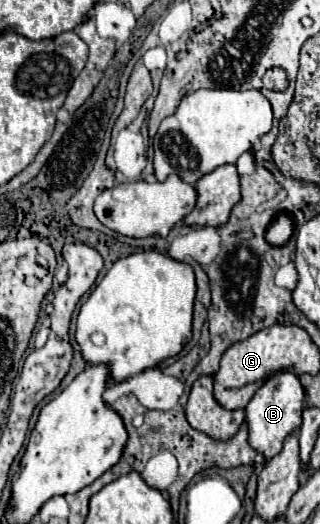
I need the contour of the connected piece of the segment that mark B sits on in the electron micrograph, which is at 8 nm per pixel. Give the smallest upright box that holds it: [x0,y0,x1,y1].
[245,371,303,461]

